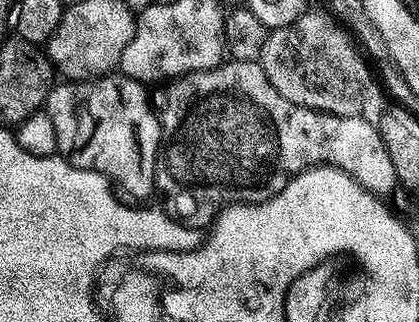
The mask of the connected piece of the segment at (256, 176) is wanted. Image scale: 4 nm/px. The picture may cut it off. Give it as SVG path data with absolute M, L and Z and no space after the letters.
M224 60L218 66L208 70L198 70L192 74L184 74L182 78L168 81L166 85L156 90L159 91L156 94L154 91L153 105L156 114L159 116L159 126L163 130L163 138L166 139L166 142L159 151L159 159L155 165L155 184L158 193L160 195L163 193L163 198L167 201L165 203L167 213L173 218L178 218L180 222L184 222L187 226L207 228L214 223L217 212L223 210L224 207L233 206L241 202L267 202L273 195L279 194L287 187L288 176L302 174L304 170L309 170L316 166L333 166L336 170L344 170L358 186L364 186L370 194L376 196L388 196L387 194L397 190L397 179L393 172L393 160L389 160L389 152L385 148L383 137L379 134L379 127L372 119L370 122L367 116L357 114L353 116L333 116L320 110L305 108L301 104L293 104L293 100L285 100L285 96L281 96L277 92L277 88L273 88L273 84L269 84L263 67L258 62Z

